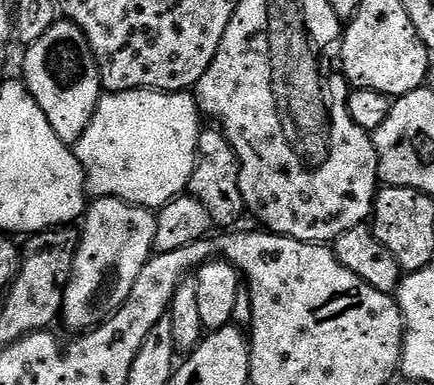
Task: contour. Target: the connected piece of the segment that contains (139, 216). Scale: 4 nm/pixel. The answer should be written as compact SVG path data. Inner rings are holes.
M111 196L97 197L84 213L84 225L78 241L78 253L74 259L74 269L64 294L61 323L66 323L70 334L85 334L99 328L108 318L112 318L124 306L128 294L132 294L132 286L136 286L136 278L140 278L140 270L150 261L154 239L156 238L156 215L149 208L138 204L129 204Z

